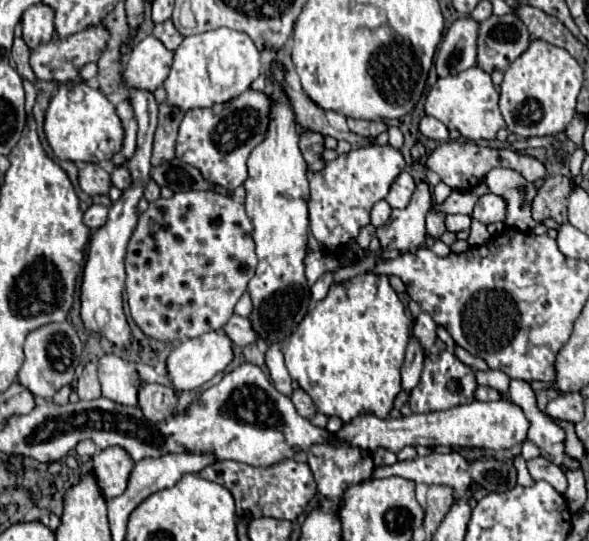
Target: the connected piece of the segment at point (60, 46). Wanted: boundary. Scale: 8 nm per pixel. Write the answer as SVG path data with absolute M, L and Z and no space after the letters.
M104 25L88 27L86 31L70 35L66 39L54 37L50 43L44 43L44 45L40 45L40 47L36 47L32 51L32 55L30 55L30 67L34 69L36 77L42 79L42 81L60 81L60 83L74 81L80 75L80 69L86 63L96 63L100 59L100 53L106 47L108 37L110 37L110 33L108 33L108 29Z

